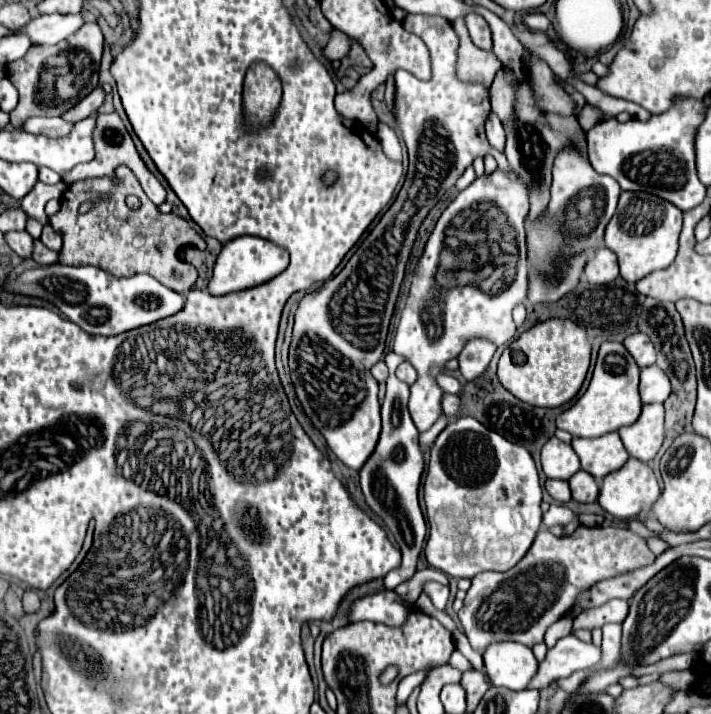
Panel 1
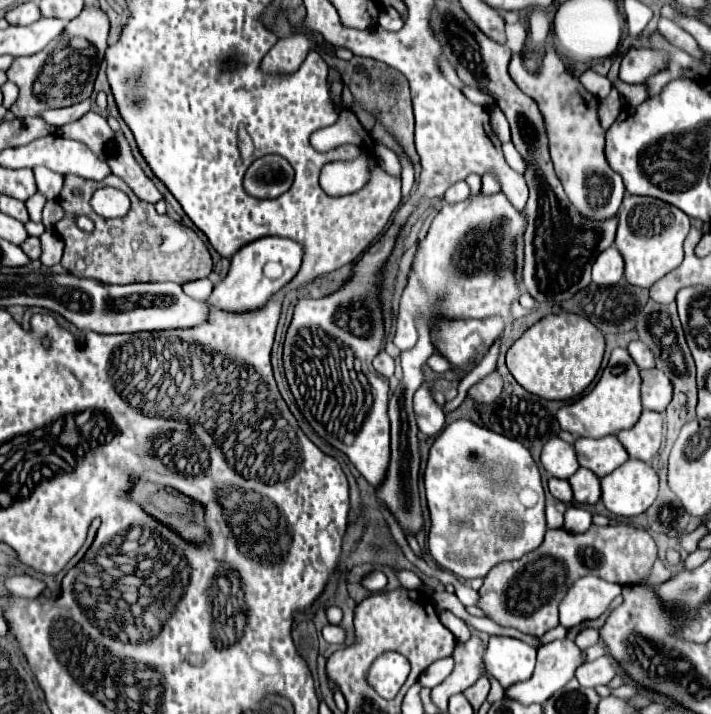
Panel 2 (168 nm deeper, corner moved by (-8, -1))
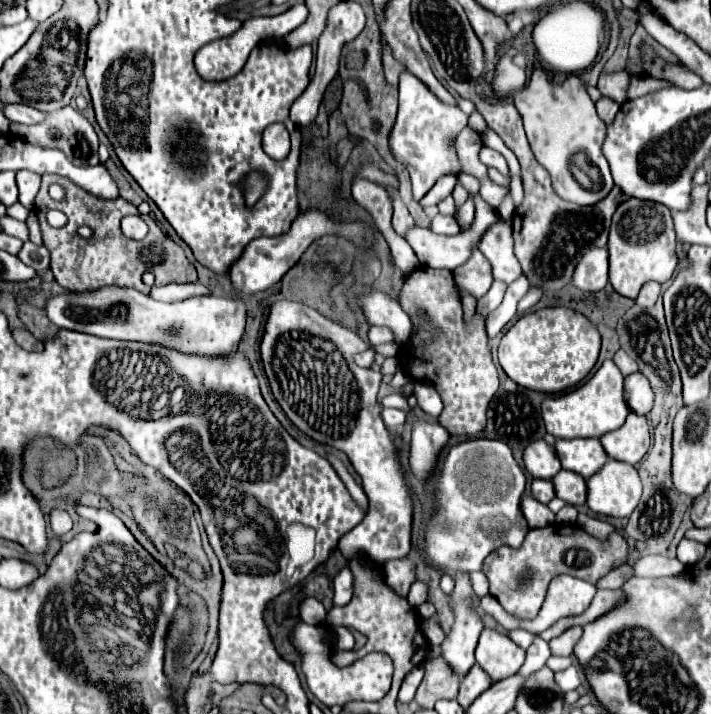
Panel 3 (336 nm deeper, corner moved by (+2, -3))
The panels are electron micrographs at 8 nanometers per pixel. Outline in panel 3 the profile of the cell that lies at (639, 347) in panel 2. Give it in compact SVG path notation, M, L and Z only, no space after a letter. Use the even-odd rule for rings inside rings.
M618 350L618 352L616 352L614 364L620 368L622 376L628 376L628 374L632 374L632 372L638 370L638 368L636 368L636 360L632 360L624 350Z

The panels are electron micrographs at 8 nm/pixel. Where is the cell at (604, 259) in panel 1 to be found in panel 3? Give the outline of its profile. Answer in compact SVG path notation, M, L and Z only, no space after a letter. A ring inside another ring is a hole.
M592 248L574 270L572 284L582 292L598 292L608 284L608 248Z

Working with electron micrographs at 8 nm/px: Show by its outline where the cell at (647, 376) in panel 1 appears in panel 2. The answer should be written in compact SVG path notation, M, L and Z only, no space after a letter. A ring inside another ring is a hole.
M658 368L642 370L642 406L644 410L664 412L672 400L672 382Z

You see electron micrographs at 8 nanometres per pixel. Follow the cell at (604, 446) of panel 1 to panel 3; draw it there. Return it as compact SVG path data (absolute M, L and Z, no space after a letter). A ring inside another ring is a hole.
M574 438L574 440L556 440L554 444L556 454L560 458L560 464L564 470L578 472L586 480L600 470L608 454L604 452L602 444L596 438Z

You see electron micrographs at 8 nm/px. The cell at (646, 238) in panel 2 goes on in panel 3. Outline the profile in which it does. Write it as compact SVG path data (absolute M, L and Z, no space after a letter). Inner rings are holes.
M630 198L628 202L620 204L612 218L610 238L610 284L612 288L626 298L636 298L640 288L654 280L654 282L668 282L676 270L678 254L676 254L676 234L670 210L664 204Z

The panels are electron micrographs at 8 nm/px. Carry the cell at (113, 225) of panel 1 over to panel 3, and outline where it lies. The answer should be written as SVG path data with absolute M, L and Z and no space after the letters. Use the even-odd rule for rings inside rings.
M44 174L42 176L42 188L34 200L34 210L38 216L38 224L40 224L40 232L42 232L42 240L44 246L50 252L50 270L56 278L56 282L70 290L70 292L86 292L86 290L98 290L102 286L124 286L124 288L134 288L138 292L150 292L150 286L146 286L142 282L142 274L146 270L154 272L154 284L156 286L164 286L170 282L196 282L196 270L194 266L188 262L188 258L184 256L184 250L172 242L170 238L166 238L162 234L162 230L158 228L158 224L146 216L146 224L148 224L148 236L142 242L130 240L122 234L120 230L120 218L128 216L128 214L136 214L140 216L138 208L132 206L130 202L126 202L124 198L120 200L96 200L94 196L88 196L88 192L84 192L82 188L76 188L76 184L72 184L68 178L56 176L56 174ZM50 184L60 184L66 190L66 196L62 202L56 202L48 196L48 186ZM50 208L62 210L68 216L68 224L64 228L52 228L46 222L46 212ZM80 226L90 226L94 230L94 236L90 240L84 240L76 234L76 230Z

